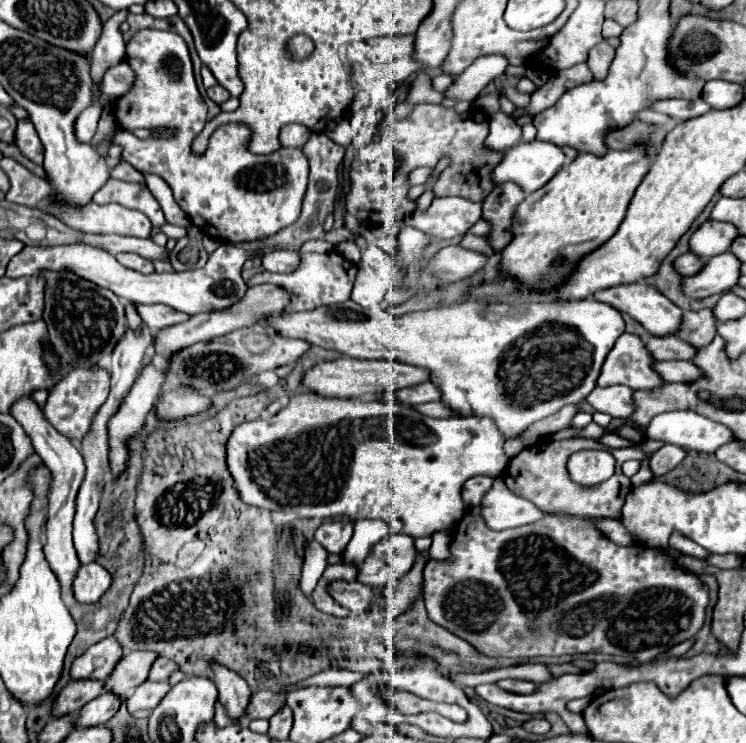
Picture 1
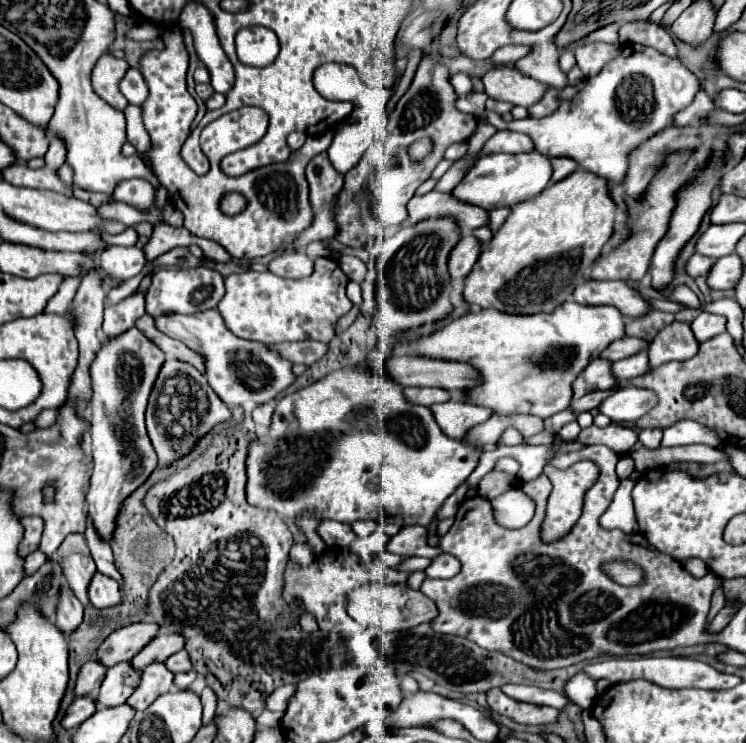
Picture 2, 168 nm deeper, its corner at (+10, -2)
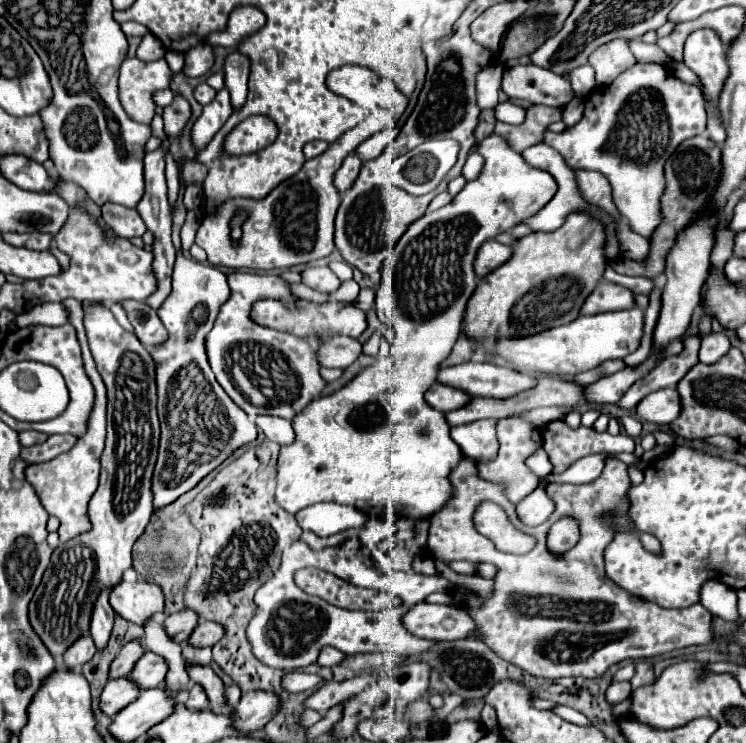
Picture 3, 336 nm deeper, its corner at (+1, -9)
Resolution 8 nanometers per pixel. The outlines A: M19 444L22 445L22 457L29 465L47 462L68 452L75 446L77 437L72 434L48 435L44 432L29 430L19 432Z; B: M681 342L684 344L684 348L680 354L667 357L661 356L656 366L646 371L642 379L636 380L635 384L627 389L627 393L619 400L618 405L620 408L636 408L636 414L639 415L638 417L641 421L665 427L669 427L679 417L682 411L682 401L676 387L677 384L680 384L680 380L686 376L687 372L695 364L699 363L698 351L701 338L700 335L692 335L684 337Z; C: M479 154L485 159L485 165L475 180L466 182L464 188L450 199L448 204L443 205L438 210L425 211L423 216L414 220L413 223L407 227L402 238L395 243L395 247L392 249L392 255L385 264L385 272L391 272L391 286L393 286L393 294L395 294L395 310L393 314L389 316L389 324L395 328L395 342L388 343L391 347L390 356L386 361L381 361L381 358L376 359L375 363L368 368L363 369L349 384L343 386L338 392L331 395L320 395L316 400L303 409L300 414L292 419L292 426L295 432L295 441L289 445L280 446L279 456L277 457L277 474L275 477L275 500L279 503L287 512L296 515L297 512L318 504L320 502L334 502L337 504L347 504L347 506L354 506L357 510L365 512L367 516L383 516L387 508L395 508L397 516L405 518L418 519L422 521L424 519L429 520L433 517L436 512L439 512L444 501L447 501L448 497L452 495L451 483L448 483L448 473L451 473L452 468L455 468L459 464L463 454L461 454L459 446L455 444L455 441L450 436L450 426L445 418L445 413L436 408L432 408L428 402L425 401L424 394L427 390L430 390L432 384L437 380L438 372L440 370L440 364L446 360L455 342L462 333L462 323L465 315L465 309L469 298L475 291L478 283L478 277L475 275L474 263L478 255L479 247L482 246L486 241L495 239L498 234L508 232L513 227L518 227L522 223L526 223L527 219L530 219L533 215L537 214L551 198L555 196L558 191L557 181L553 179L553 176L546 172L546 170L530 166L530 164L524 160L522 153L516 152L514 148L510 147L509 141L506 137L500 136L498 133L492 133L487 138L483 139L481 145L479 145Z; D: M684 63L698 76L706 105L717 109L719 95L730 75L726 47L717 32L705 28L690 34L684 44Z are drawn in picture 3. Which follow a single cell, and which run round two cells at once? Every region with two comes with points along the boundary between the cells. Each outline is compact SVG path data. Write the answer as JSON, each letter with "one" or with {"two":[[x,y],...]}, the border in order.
{"A":{"two":[[49,437],[41,443],[35,443],[23,448]]},"B":{"two":[[675,387],[665,387],[652,391],[636,407]]},"C":"one","D":"one"}

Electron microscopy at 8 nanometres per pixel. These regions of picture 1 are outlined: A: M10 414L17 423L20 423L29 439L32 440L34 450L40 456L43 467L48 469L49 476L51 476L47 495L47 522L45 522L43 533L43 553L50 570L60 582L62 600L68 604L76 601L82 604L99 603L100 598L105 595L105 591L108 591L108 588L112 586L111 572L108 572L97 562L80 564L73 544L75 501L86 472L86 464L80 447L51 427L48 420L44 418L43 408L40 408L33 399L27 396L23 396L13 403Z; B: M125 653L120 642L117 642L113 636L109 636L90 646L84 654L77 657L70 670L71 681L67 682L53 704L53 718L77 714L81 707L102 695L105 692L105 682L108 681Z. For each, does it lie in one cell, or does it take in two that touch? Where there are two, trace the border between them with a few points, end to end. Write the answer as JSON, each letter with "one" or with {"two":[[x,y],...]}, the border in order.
{"A":{"two":[[81,564],[72,580],[72,593],[76,600]]},"B":{"two":[[71,680],[76,678],[95,678],[104,682]]}}

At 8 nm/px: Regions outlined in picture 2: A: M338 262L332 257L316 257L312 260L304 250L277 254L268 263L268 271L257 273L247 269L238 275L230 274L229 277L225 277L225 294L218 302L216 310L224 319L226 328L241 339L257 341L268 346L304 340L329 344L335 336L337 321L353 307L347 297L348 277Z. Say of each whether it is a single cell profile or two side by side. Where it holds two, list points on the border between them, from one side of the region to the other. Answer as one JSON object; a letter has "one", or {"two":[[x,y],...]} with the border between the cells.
{"A":{"two":[[313,260],[311,272],[297,278],[278,276],[268,271]]}}

